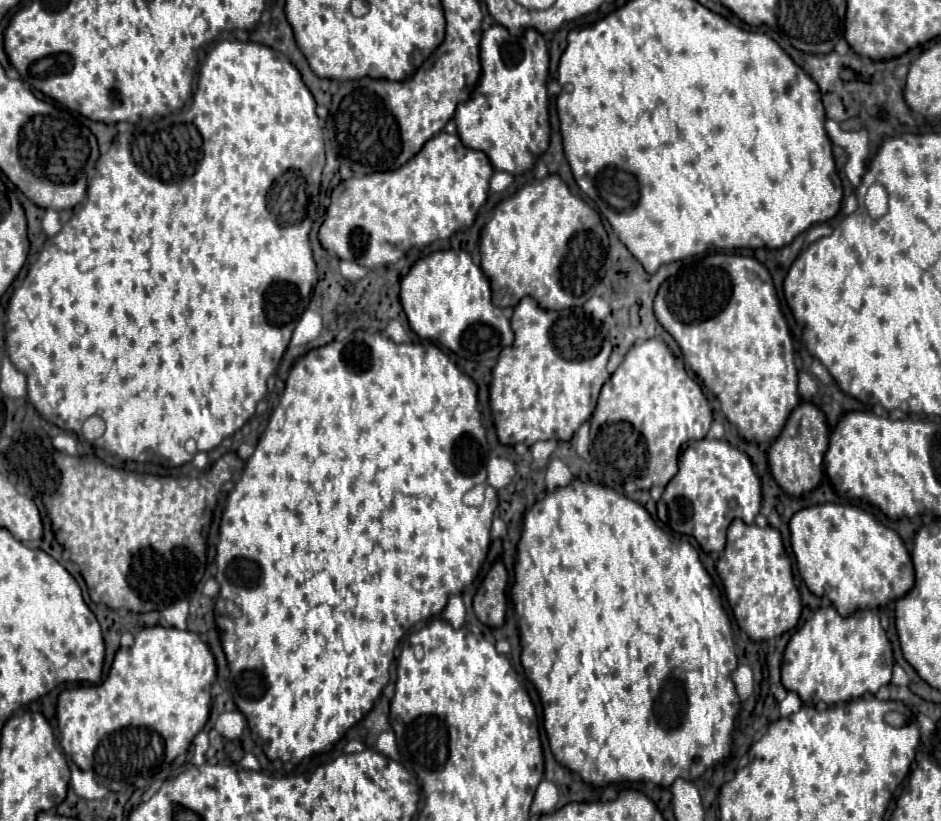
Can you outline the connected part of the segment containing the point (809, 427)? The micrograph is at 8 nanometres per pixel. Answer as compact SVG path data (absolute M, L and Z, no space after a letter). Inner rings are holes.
M801 401L799 407L789 415L783 433L771 443L769 449L769 469L777 485L791 497L799 497L807 491L819 487L823 477L823 457L829 447L829 427L825 415L813 403Z

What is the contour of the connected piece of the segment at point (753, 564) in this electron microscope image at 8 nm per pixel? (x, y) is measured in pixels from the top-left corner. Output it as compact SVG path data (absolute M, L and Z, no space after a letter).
M735 519L729 525L727 547L717 561L717 573L723 581L725 595L739 629L753 641L779 637L797 625L801 615L801 597L793 583L793 563L785 553L783 539L777 529L761 529Z

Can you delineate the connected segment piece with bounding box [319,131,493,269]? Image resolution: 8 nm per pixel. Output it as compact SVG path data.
M441 131L429 139L425 147L401 169L341 181L331 193L331 205L319 229L319 241L325 251L335 253L339 259L349 259L369 269L395 265L407 255L409 249L423 249L437 239L449 239L453 233L469 229L477 217L477 211L487 201L491 175L493 167L485 153L469 149L457 135Z

